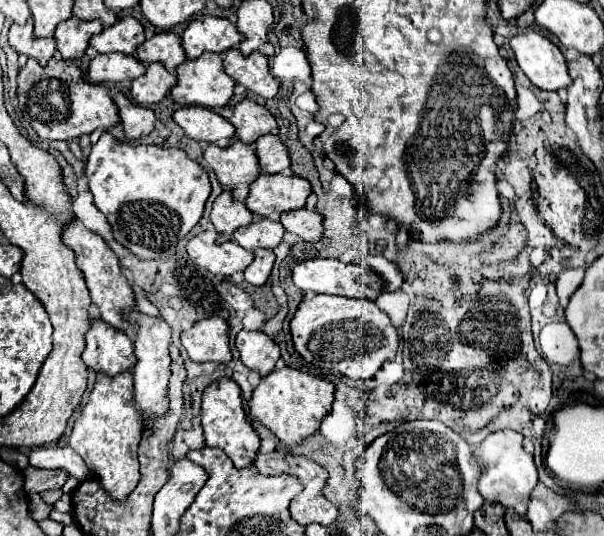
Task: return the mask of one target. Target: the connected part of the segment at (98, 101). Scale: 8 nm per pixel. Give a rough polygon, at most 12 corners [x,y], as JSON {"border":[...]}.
{"border":[[68,61],[18,73],[36,135],[70,141],[118,125],[104,85]]}

